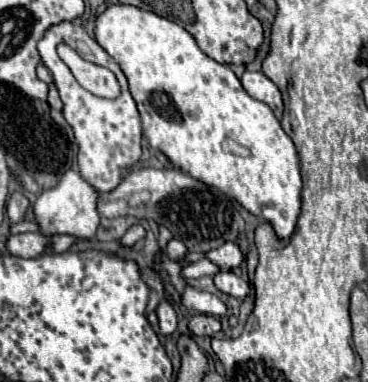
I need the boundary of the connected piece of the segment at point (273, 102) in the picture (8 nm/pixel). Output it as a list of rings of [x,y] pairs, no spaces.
[[[244,71],[244,75],[240,77],[242,87],[246,89],[246,93],[258,101],[264,101],[274,115],[280,119],[282,117],[282,97],[278,87],[260,71]]]

